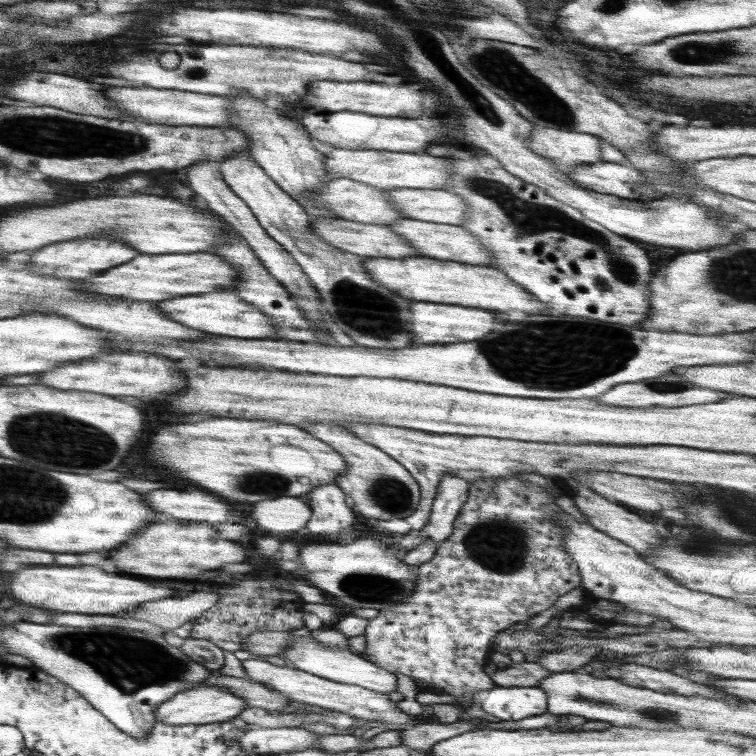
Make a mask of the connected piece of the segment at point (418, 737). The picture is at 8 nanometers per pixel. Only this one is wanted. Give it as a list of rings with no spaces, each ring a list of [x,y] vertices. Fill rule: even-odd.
[[[454,722],[454,724],[422,723],[412,728],[402,729],[402,742],[400,744],[410,749],[428,751],[440,740],[448,740],[458,736],[460,732],[468,732],[468,722]]]

